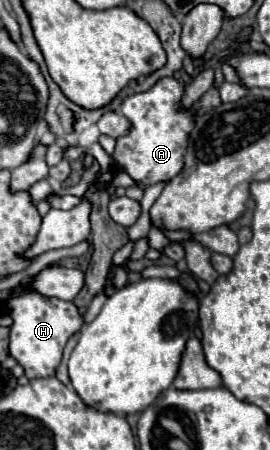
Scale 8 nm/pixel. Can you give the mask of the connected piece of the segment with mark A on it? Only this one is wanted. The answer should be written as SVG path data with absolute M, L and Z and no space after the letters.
M163 78L151 90L133 94L123 102L121 112L131 120L131 130L127 136L117 138L113 160L121 164L135 182L141 182L145 186L151 186L155 182L169 182L183 168L187 136L193 128L193 114L201 116L221 104L217 88L211 88L189 112L183 112L179 110L181 96L183 84L175 78Z

